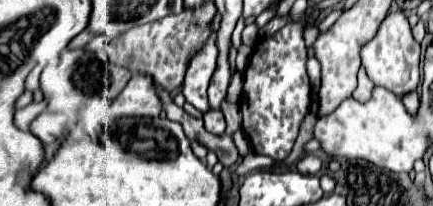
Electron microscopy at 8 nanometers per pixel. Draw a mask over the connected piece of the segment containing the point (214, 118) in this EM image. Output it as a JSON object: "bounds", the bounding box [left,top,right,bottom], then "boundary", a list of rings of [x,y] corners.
{"bounds":[204,109,226,135],"boundary":[[[216,109],[216,111],[204,113],[204,127],[206,127],[206,131],[210,131],[214,135],[222,135],[226,129],[226,121],[224,121],[222,111]]]}

